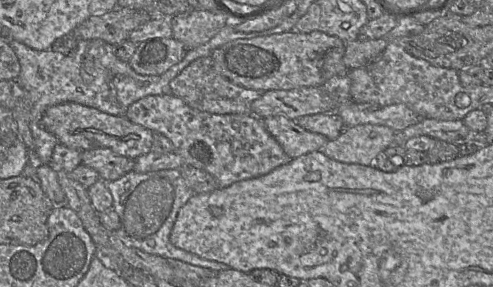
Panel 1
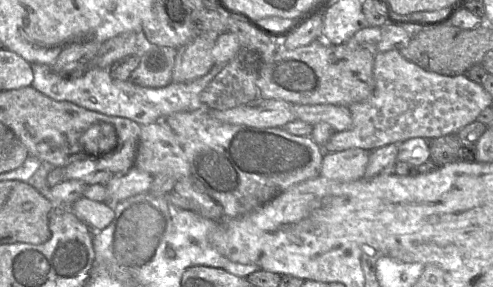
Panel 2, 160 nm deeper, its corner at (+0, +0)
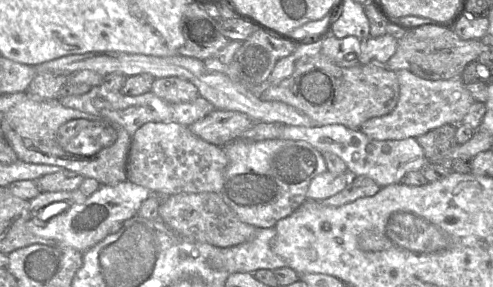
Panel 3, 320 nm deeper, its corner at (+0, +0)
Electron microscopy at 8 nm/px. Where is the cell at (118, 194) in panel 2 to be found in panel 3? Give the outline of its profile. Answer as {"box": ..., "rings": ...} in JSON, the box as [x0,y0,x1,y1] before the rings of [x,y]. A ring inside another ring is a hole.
{"box":[26,180,150,253],"rings":[[[128,180],[113,186],[102,185],[84,203],[74,204],[48,219],[31,219],[26,228],[36,236],[63,243],[84,253],[108,236],[115,224],[137,215],[140,206],[150,194],[148,189]]]}

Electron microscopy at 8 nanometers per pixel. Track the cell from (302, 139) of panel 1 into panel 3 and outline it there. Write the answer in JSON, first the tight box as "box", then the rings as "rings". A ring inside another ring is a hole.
{"box":[360,70,475,140],"rings":[[[398,70],[399,100],[394,110],[367,120],[360,131],[374,140],[417,138],[445,124],[460,124],[475,100],[461,78],[426,80],[408,70]]]}

